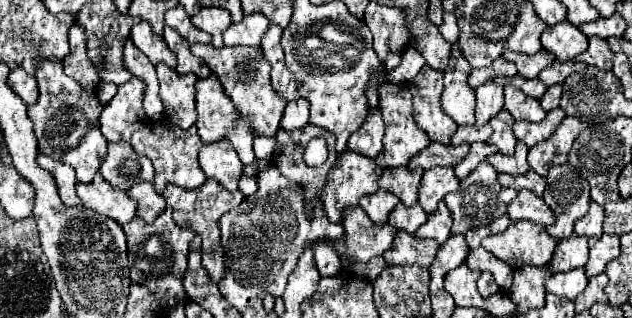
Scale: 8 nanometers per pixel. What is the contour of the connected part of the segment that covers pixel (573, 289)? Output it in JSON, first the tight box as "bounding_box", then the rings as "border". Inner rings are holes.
{"bounding_box":[545,269,587,299],"border":[[[573,269],[567,273],[553,273],[553,277],[549,277],[549,281],[545,281],[545,289],[549,293],[555,293],[559,297],[567,297],[567,299],[575,299],[581,291],[585,291],[587,287],[587,277],[583,269]]]}

